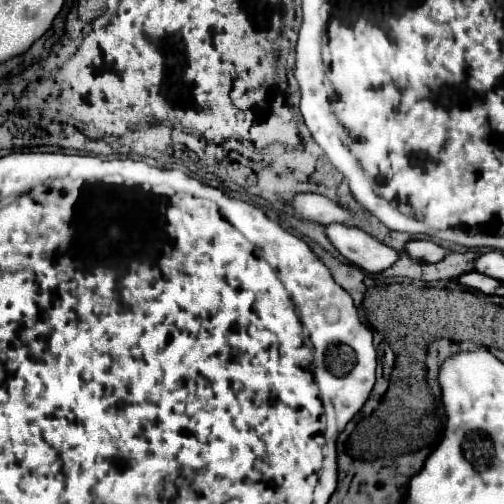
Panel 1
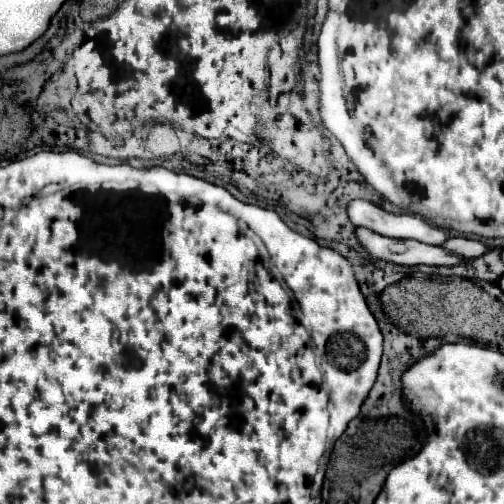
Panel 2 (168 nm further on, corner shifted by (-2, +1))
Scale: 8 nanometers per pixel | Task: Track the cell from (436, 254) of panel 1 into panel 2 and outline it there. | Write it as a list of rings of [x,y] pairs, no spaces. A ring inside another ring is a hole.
[[[452,238],[444,244],[444,248],[448,248],[450,252],[458,252],[462,256],[468,256],[468,258],[478,258],[478,256],[484,256],[490,248],[480,242],[480,240],[470,240],[470,238]]]

